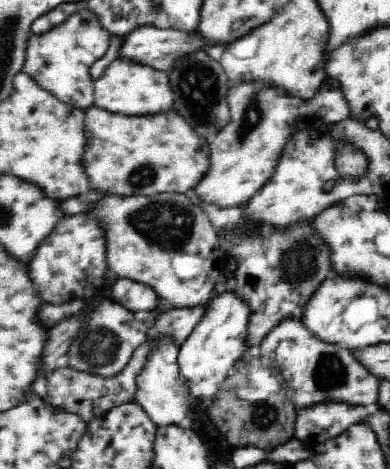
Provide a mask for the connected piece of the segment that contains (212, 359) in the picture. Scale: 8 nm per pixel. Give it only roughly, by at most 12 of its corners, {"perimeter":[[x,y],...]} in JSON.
{"perimeter":[[225,289],[177,356],[206,402],[246,353],[252,308]]}

